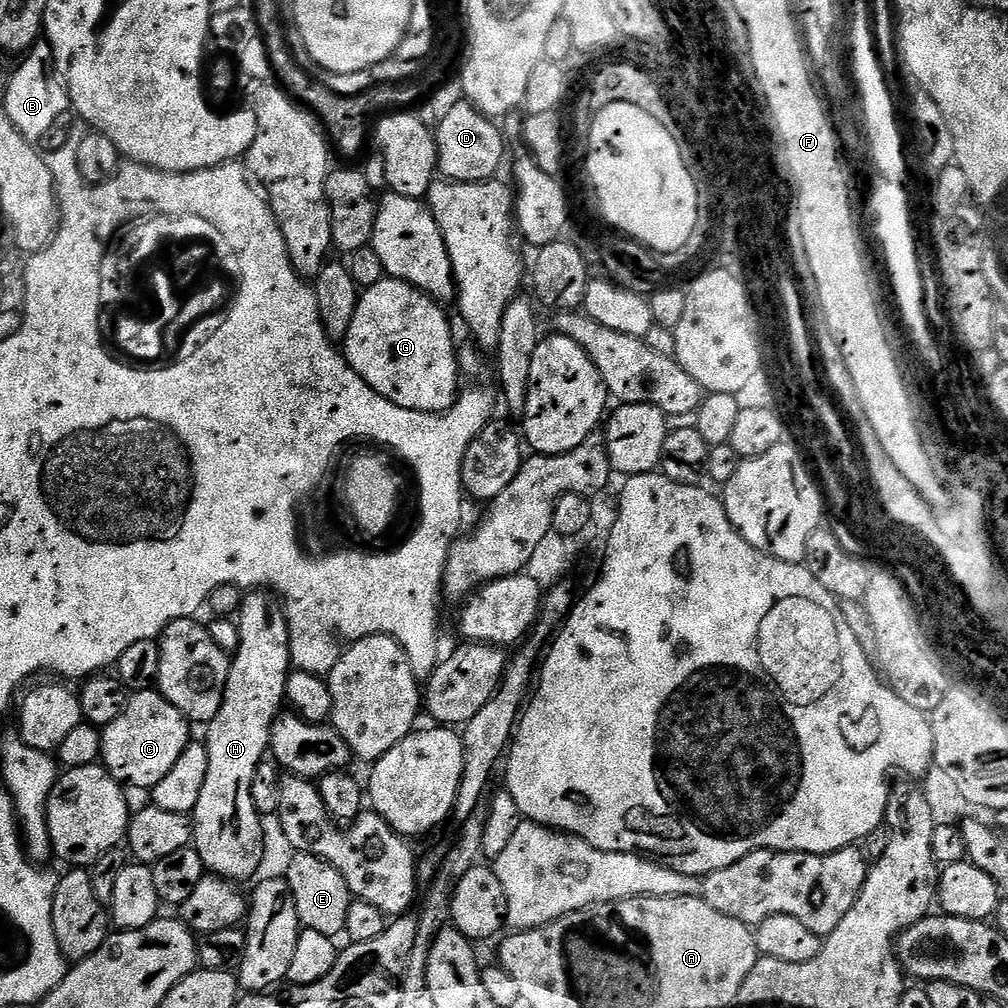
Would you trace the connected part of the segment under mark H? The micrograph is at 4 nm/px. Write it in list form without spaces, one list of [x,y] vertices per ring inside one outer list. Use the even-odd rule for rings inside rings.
[[[249,591],[240,603],[238,623],[240,649],[231,657],[232,669],[226,682],[224,701],[216,717],[206,726],[210,770],[206,770],[206,786],[202,786],[194,813],[194,847],[211,875],[233,882],[245,882],[259,870],[264,860],[264,828],[260,825],[263,824],[262,818],[256,812],[254,798],[250,798],[250,782],[254,782],[254,770],[269,751],[272,724],[285,707],[288,678],[294,665],[288,618],[281,601],[271,591]]]

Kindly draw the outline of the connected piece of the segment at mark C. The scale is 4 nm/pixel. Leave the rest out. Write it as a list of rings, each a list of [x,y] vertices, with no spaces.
[[[160,691],[132,692],[124,713],[114,718],[112,724],[103,725],[100,751],[103,767],[129,789],[151,790],[182,758],[182,750],[190,742],[188,728],[190,721]]]

